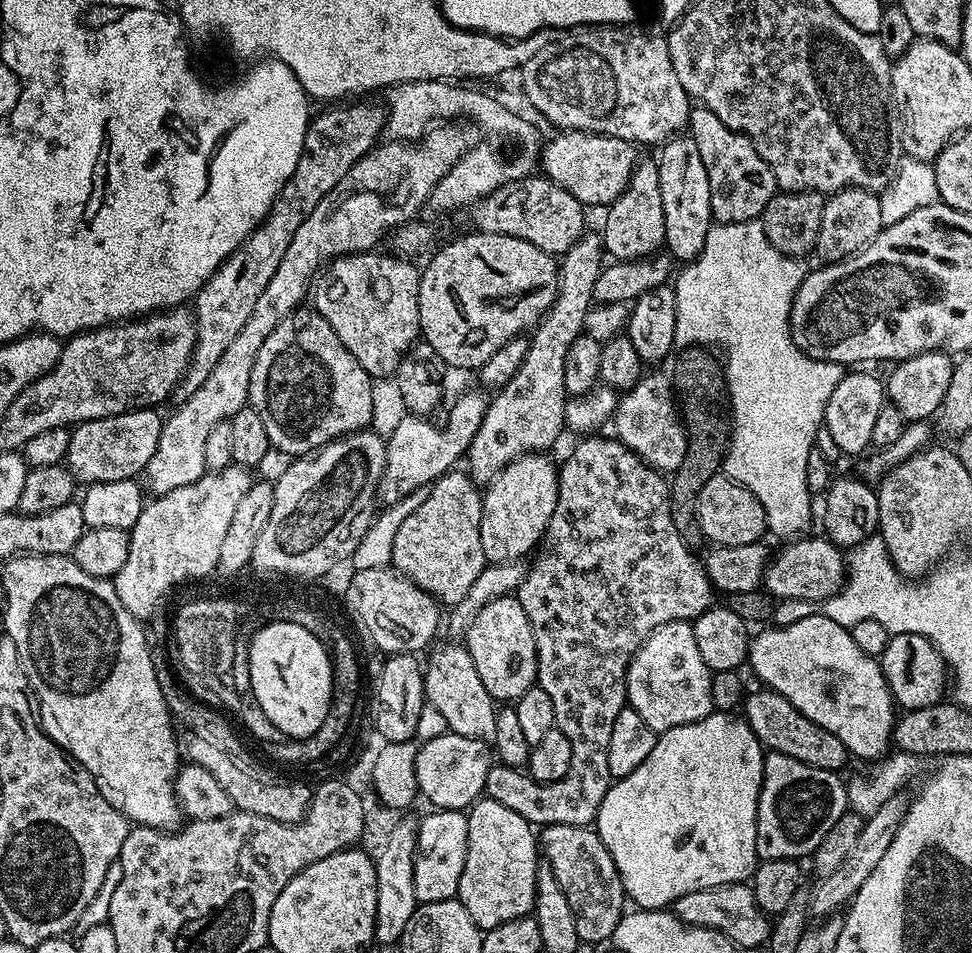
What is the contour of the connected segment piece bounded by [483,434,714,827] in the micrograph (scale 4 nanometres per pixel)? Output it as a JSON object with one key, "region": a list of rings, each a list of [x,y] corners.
{"region":[[[592,434],[581,439],[581,444],[564,460],[564,465],[559,465],[560,481],[558,482],[558,506],[554,506],[554,514],[548,523],[547,540],[548,549],[540,556],[540,561],[525,575],[518,589],[520,605],[526,610],[528,621],[532,627],[532,633],[536,639],[536,678],[538,686],[550,694],[550,702],[554,706],[552,719],[555,727],[570,738],[570,770],[566,770],[566,778],[558,778],[558,782],[543,784],[538,782],[525,771],[518,768],[507,768],[502,763],[493,763],[490,774],[486,774],[486,786],[483,795],[494,802],[502,802],[514,814],[522,814],[529,824],[533,826],[545,826],[550,824],[569,824],[582,827],[591,825],[595,821],[598,810],[602,806],[602,798],[606,798],[610,787],[608,774],[608,762],[612,748],[612,727],[620,716],[620,711],[626,708],[626,693],[628,690],[628,664],[632,661],[632,653],[640,649],[650,638],[658,626],[675,620],[693,621],[701,616],[706,609],[713,607],[714,587],[703,563],[687,548],[685,537],[674,530],[674,522],[670,518],[670,484],[661,473],[649,464],[645,464],[639,456],[635,456],[625,444],[615,438],[603,440],[602,435]]]}

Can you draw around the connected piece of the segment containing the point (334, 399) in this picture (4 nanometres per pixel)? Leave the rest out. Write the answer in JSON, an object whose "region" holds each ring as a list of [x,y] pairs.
{"region":[[[315,307],[295,308],[278,326],[274,334],[262,342],[258,358],[254,358],[254,370],[250,370],[248,404],[266,425],[269,445],[280,452],[289,452],[289,457],[303,458],[326,447],[342,436],[367,429],[372,423],[371,390],[373,377],[342,346],[338,334],[317,313]]]}

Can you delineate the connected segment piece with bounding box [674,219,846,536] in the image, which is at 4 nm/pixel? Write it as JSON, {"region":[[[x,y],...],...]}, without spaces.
{"region":[[[759,219],[747,220],[741,224],[713,223],[711,230],[706,234],[706,246],[702,250],[700,257],[685,263],[681,267],[684,269],[681,270],[680,277],[676,281],[674,280],[676,293],[680,295],[680,343],[676,348],[691,348],[696,345],[713,346],[712,344],[717,344],[720,348],[728,348],[726,375],[730,397],[731,428],[728,451],[722,465],[723,475],[729,476],[731,480],[738,482],[742,487],[748,488],[750,494],[754,494],[754,498],[758,498],[758,502],[762,502],[766,522],[768,523],[767,531],[769,533],[777,532],[780,536],[786,535],[787,532],[796,532],[792,534],[803,533],[800,531],[812,520],[814,494],[808,489],[808,483],[806,482],[806,462],[816,438],[816,431],[823,425],[826,402],[830,402],[830,394],[834,394],[834,386],[838,386],[838,382],[842,382],[842,378],[846,374],[845,365],[810,358],[802,350],[798,350],[798,346],[792,341],[792,332],[788,328],[788,315],[792,309],[792,299],[798,290],[798,286],[808,277],[810,271],[808,262],[807,259],[787,256],[778,250],[774,250],[774,246],[766,238],[764,225]]]}

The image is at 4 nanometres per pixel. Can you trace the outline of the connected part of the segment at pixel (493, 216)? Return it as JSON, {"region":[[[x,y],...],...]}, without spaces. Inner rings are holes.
{"region":[[[529,174],[523,180],[511,180],[508,184],[503,184],[483,200],[471,205],[471,212],[471,227],[475,231],[522,238],[538,246],[538,250],[553,254],[568,252],[570,246],[574,246],[574,242],[586,231],[585,205],[574,198],[574,194],[562,190],[562,186],[543,174]]]}

